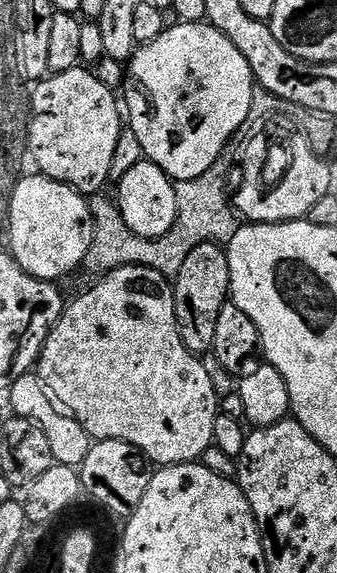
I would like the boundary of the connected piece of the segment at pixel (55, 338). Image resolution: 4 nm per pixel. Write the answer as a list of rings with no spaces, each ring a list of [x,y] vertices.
[[[126,264],[123,268],[117,268],[105,273],[95,288],[90,288],[79,300],[74,300],[65,305],[62,317],[54,323],[50,329],[48,338],[44,342],[42,352],[38,356],[36,374],[42,379],[44,386],[54,388],[54,392],[66,401],[67,405],[74,408],[74,412],[81,417],[81,425],[95,441],[119,440],[136,446],[151,465],[165,466],[168,464],[193,464],[201,461],[202,455],[214,443],[214,431],[216,430],[216,418],[220,415],[220,392],[217,392],[216,382],[204,370],[201,359],[195,353],[189,352],[180,338],[180,330],[176,326],[176,310],[174,309],[174,290],[171,281],[164,274],[160,274],[151,268],[145,268],[139,264]]]

